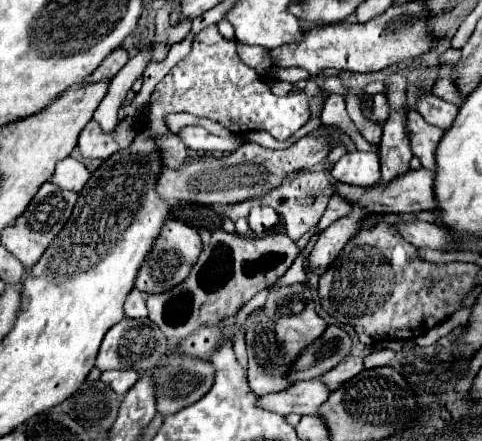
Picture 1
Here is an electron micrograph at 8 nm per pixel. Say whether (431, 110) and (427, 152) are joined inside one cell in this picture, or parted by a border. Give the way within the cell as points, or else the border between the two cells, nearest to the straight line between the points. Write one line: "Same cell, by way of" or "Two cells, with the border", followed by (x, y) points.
Two cells, with the border (415, 110), (421, 113), (428, 123), (443, 129), (445, 132)

